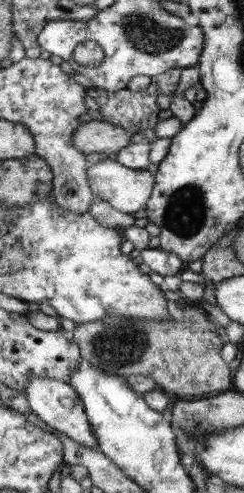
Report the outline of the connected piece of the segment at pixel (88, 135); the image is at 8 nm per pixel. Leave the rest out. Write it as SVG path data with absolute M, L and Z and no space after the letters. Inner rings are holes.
M85 119L74 132L72 143L82 154L105 153L115 155L131 145L131 135L119 125L107 121Z

